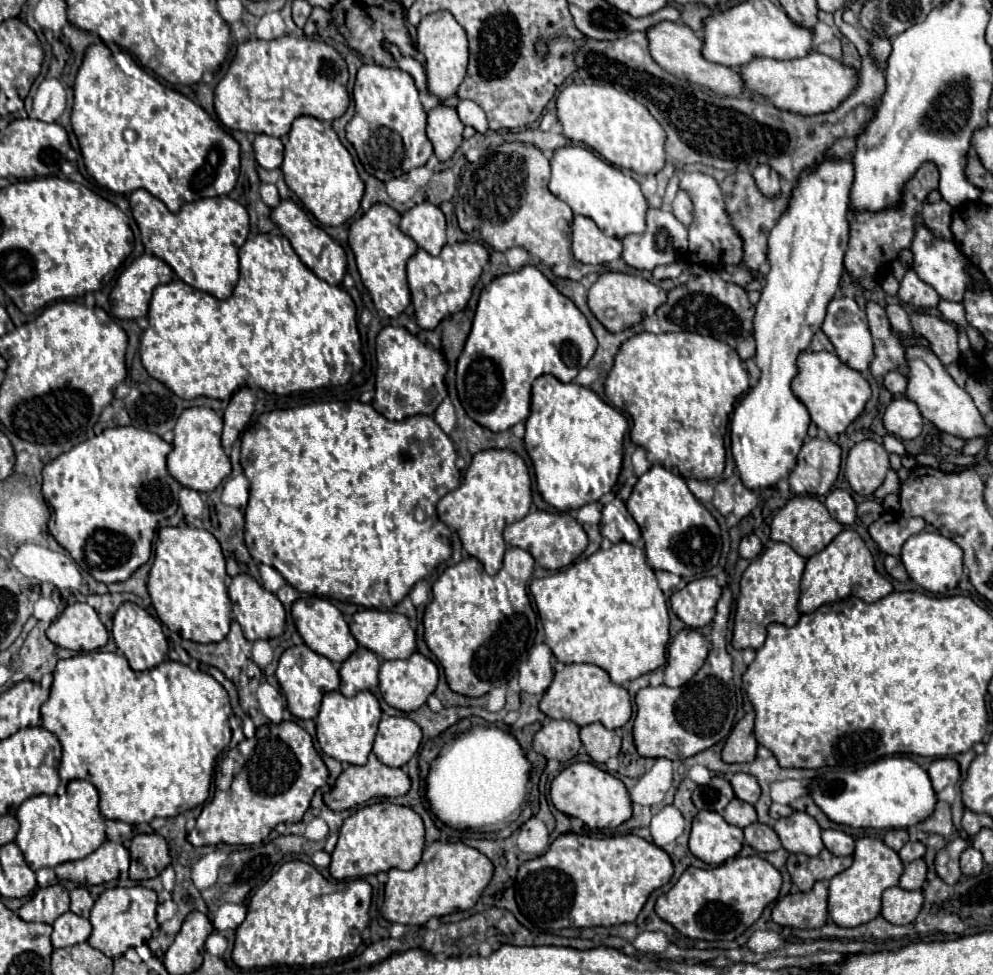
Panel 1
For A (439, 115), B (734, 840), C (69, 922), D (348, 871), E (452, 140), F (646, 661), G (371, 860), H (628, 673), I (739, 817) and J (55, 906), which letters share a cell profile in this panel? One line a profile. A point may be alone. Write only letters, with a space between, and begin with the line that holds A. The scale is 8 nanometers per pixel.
A E
B
C
D G
F H
I
J

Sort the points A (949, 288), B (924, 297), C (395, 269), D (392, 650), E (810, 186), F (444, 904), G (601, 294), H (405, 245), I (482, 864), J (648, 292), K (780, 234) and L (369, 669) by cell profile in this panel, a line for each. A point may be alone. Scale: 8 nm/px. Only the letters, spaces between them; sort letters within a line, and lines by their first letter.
A
B
C H
D
E K
F I
G J
L

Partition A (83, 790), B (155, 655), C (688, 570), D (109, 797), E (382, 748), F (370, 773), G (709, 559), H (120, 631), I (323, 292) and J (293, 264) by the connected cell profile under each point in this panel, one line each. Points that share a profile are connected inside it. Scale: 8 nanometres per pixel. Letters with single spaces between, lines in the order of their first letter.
A
B H
C G
D
E
F
I J

